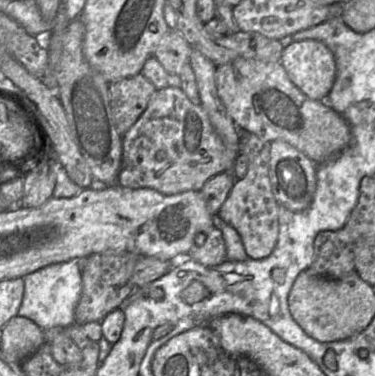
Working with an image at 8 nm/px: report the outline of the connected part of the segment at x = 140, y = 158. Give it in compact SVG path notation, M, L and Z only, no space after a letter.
M179 87L157 90L136 123L122 137L122 164L117 184L151 188L164 195L200 191L217 174L232 171L237 152L228 150L200 104L192 103Z

